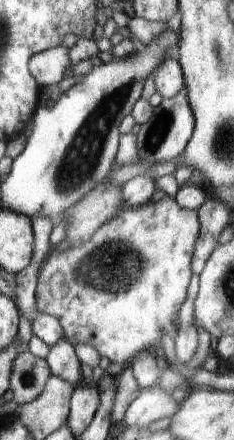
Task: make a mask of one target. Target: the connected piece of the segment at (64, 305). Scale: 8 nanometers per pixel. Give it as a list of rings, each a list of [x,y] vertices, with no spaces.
[[[163,198],[137,208],[120,209],[116,217],[85,242],[85,246],[69,247],[61,252],[52,249],[38,275],[36,311],[57,318],[65,340],[73,347],[79,344],[91,346],[111,364],[125,366],[133,360],[133,356],[139,355],[139,350],[149,351],[151,346],[155,350],[163,332],[172,339],[176,337],[178,330],[175,330],[174,319],[186,300],[185,292],[191,280],[191,256],[199,234],[201,226],[197,210],[180,208],[173,198]]]

